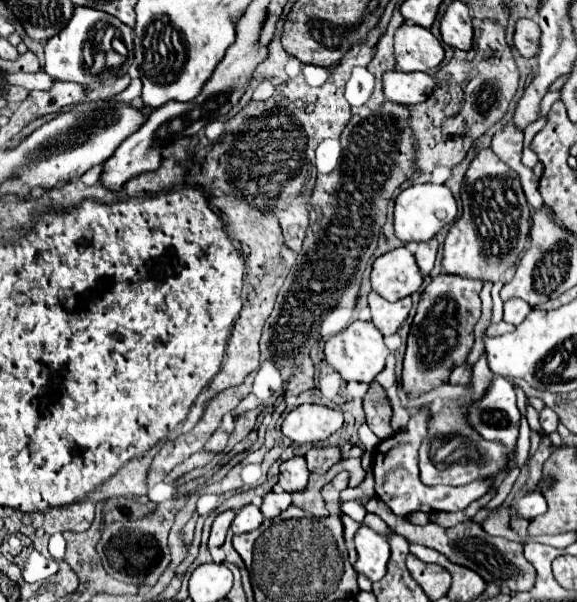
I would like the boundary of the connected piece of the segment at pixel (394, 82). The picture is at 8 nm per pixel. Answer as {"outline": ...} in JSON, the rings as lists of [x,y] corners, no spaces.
{"outline":[[[389,71],[383,75],[383,93],[385,99],[399,105],[415,105],[429,95],[433,89],[435,79],[429,73],[403,73],[403,71]]]}

